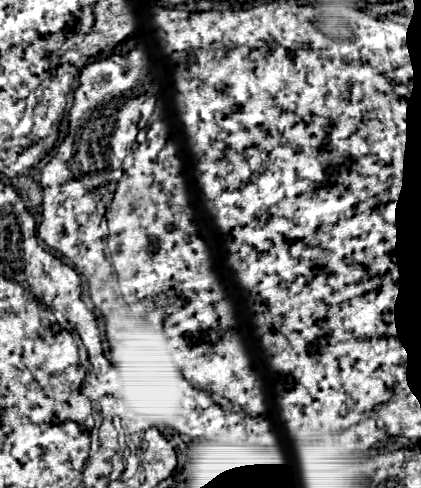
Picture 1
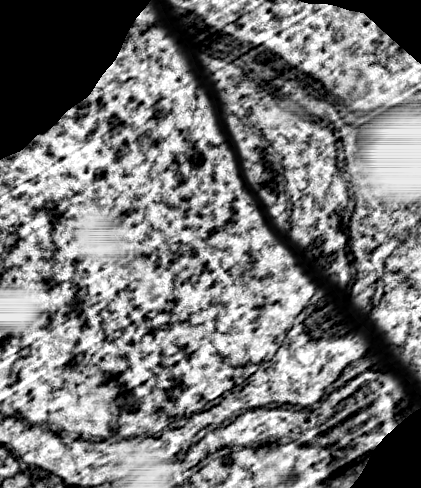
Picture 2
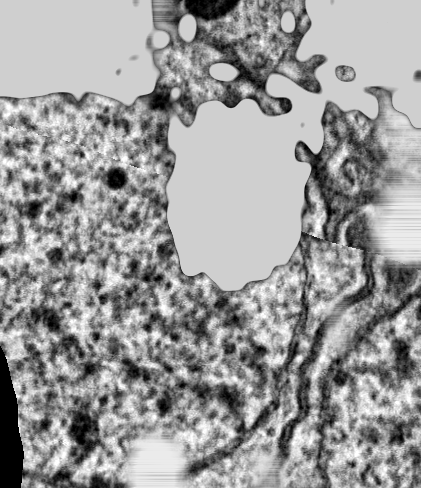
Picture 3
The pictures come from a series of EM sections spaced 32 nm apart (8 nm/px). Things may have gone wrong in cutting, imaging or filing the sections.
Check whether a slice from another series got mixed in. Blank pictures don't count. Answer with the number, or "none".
none

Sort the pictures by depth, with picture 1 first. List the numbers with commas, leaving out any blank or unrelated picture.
1, 2, 3

